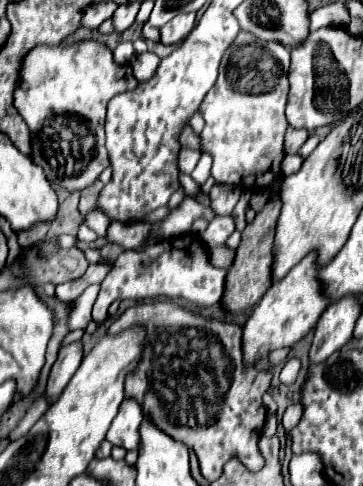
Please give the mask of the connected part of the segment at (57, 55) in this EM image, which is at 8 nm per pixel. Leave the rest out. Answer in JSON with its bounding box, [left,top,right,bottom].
[16,40,138,192]

